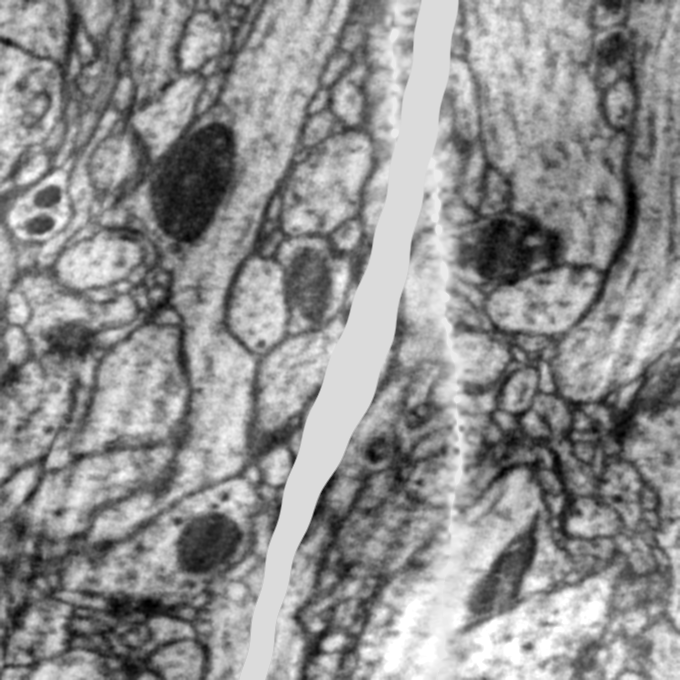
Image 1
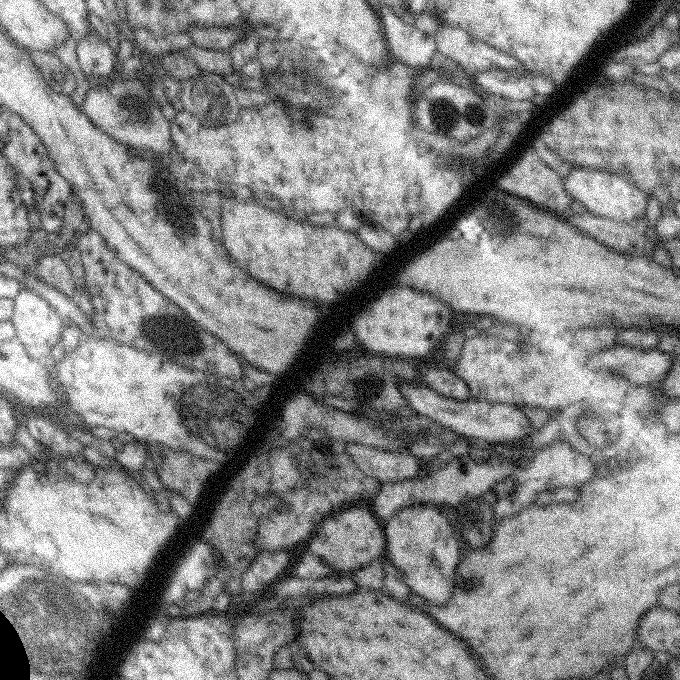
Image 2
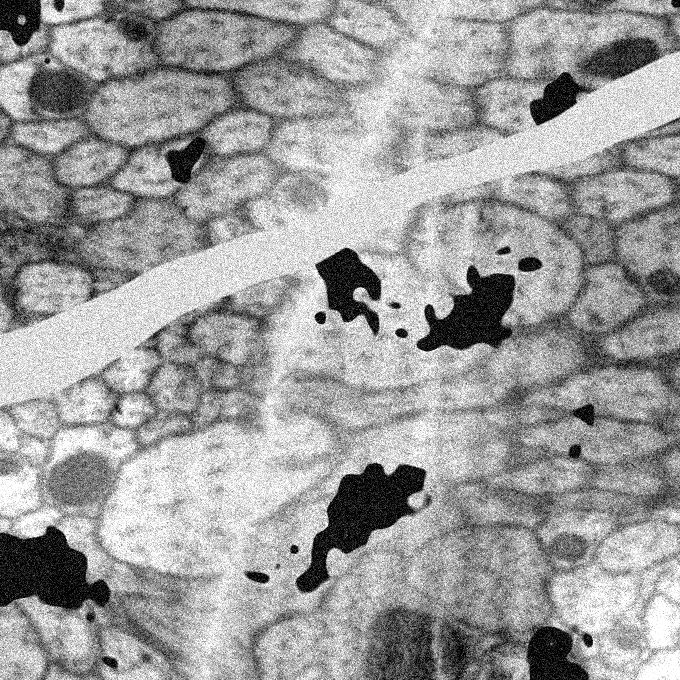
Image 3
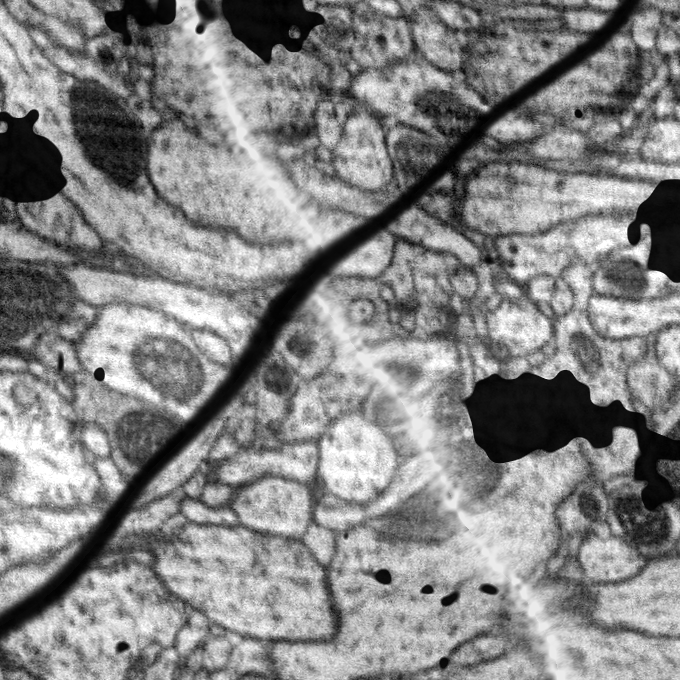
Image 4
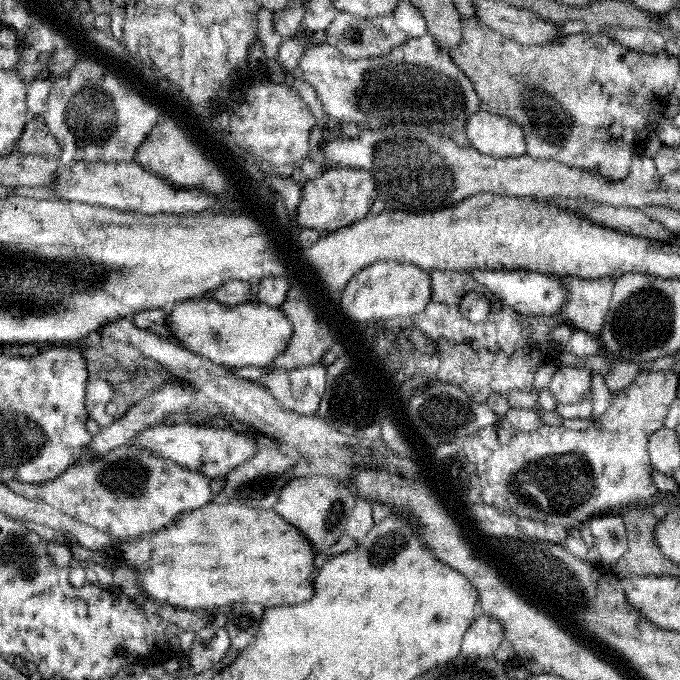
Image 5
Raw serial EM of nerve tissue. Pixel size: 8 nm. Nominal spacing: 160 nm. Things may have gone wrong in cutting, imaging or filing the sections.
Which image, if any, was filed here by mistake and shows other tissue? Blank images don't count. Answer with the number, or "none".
3

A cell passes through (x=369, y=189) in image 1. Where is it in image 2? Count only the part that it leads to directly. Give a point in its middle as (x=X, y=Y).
(x=493, y=422)

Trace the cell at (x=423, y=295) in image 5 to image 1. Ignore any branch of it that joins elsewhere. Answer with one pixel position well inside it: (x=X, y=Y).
(x=258, y=313)

